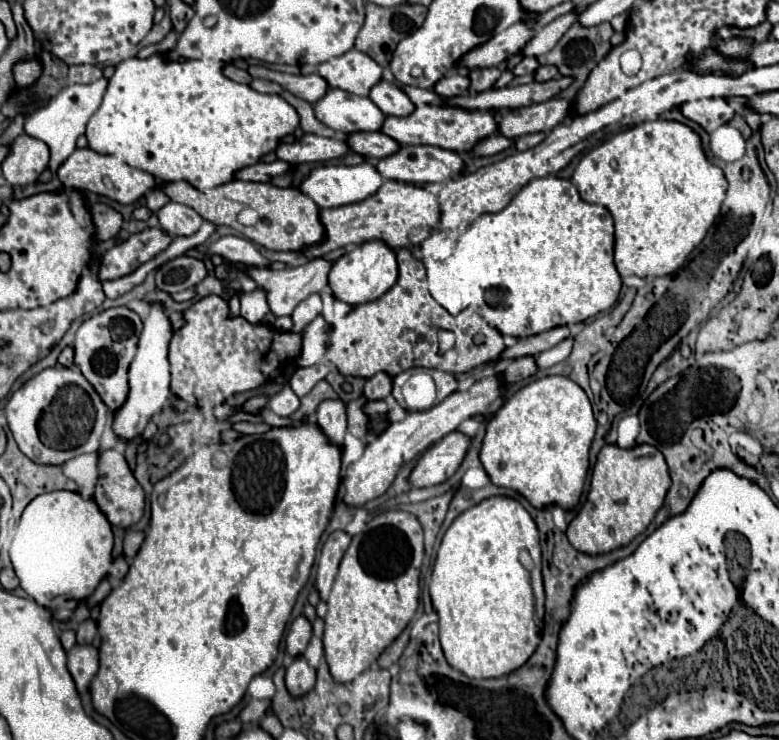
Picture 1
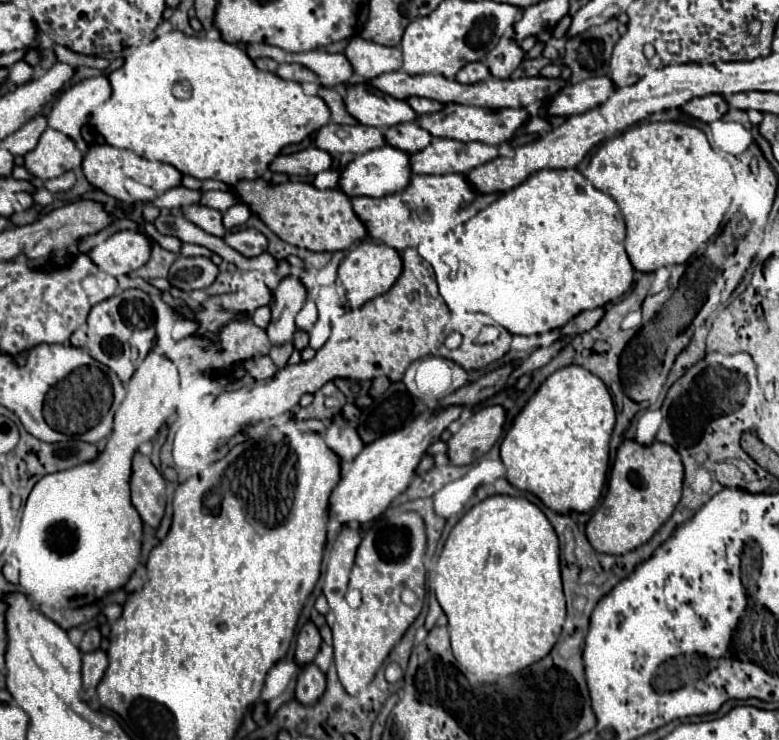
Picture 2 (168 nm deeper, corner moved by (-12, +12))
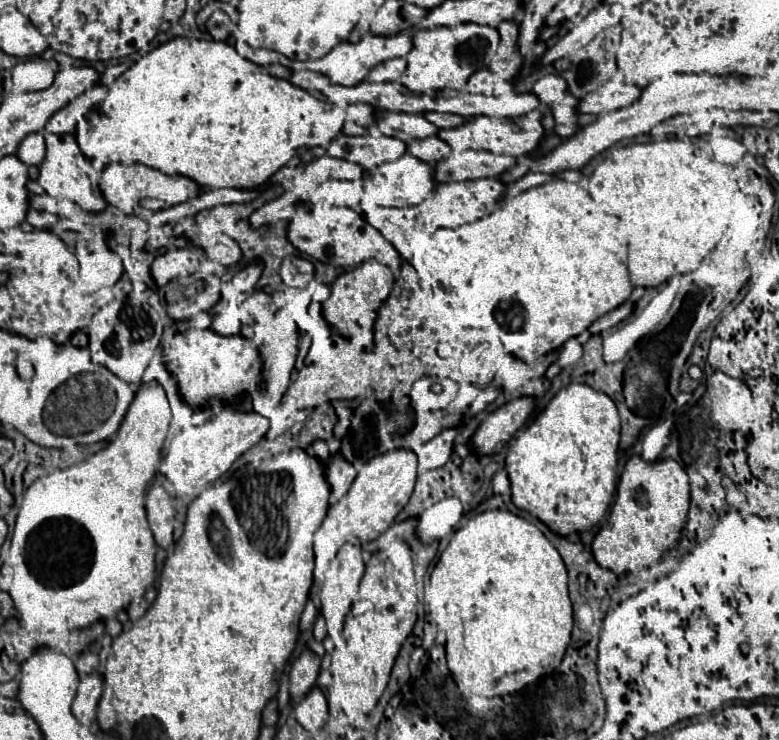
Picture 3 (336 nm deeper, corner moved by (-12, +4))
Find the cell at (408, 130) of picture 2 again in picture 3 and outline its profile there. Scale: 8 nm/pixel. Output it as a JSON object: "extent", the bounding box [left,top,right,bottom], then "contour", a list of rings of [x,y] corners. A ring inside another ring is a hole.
{"extent":[407,135,451,163],"contour":[[[433,135],[427,139],[413,139],[411,143],[407,143],[407,153],[425,163],[437,163],[451,155],[451,147],[443,139]]]}

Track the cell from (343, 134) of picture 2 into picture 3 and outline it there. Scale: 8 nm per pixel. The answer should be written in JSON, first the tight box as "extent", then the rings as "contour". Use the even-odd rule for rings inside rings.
{"extent":[327,125,407,169],"contour":[[[375,125],[367,129],[367,135],[351,137],[351,135],[339,135],[335,137],[327,153],[351,163],[357,163],[363,169],[373,169],[381,163],[395,161],[403,153],[407,153],[407,145],[401,139],[383,135]]]}

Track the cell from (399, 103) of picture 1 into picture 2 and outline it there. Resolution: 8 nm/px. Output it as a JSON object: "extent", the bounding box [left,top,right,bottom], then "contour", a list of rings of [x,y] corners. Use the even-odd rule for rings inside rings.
{"extent":[407,97,443,115],"contour":[[[409,97],[407,103],[413,107],[415,113],[423,115],[423,113],[435,113],[439,109],[443,109],[443,103],[433,101],[433,99],[423,99],[423,97]]]}

